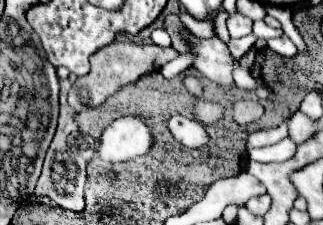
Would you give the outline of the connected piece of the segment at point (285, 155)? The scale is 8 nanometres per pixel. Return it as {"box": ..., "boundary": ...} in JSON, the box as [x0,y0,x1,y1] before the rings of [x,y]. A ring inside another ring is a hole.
{"box":[247,139,296,161],"boundary":[[[282,139],[268,147],[248,150],[247,157],[255,161],[284,161],[284,159],[290,159],[294,153],[296,153],[296,145],[290,139]]]}

